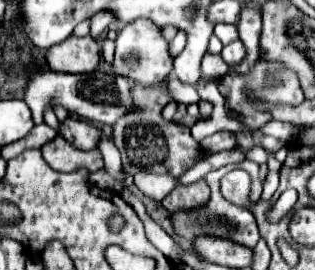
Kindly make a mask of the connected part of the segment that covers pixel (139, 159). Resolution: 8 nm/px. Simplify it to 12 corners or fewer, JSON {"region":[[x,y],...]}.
{"region":[[136,83],[112,125],[126,173],[180,177],[200,145],[162,119],[164,85]]}

